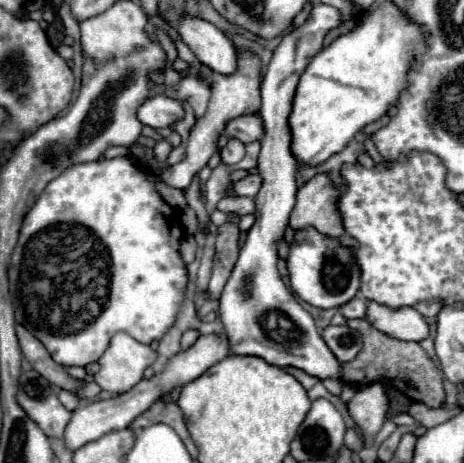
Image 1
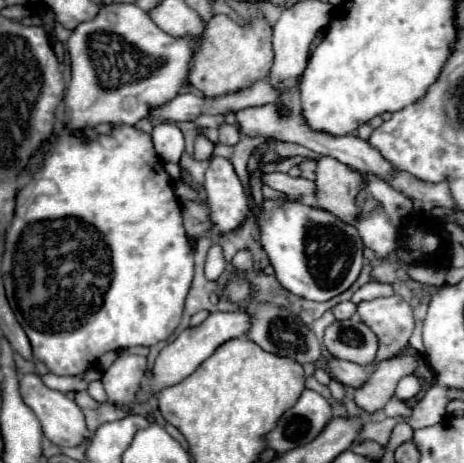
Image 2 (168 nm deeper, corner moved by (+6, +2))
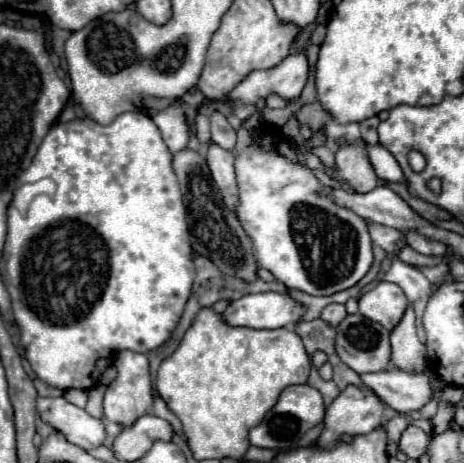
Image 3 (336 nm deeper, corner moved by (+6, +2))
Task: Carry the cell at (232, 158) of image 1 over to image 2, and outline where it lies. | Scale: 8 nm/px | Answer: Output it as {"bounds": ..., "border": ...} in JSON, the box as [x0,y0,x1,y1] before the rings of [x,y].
{"bounds":[220,124,240,146],"border":[[[234,124],[220,126],[220,144],[234,146],[234,144],[238,144],[238,140],[240,140],[240,134],[238,134],[238,128]]]}

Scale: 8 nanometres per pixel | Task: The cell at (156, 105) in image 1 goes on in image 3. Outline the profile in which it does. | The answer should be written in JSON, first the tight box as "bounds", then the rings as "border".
{"bounds":[228,52,308,106],"border":[[[292,52],[270,70],[250,72],[230,92],[228,104],[232,106],[234,100],[240,100],[242,104],[256,104],[258,98],[266,98],[272,92],[290,100],[300,96],[306,80],[308,80],[308,58],[304,52]]]}

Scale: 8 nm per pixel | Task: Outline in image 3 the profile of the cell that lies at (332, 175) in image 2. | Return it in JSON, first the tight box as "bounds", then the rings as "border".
{"bounds":[336,140,378,194],"border":[[[362,140],[350,142],[340,148],[336,152],[336,166],[338,174],[346,178],[346,182],[360,194],[370,192],[378,186],[378,176],[370,164],[366,142]]]}

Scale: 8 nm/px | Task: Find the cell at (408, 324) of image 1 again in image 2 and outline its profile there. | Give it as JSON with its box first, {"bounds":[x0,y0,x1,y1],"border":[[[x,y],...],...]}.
{"bounds":[358,296,414,374],"border":[[[400,296],[360,302],[358,314],[380,340],[376,360],[366,366],[366,372],[372,374],[380,362],[394,358],[408,344],[414,330],[414,316],[410,304]]]}

